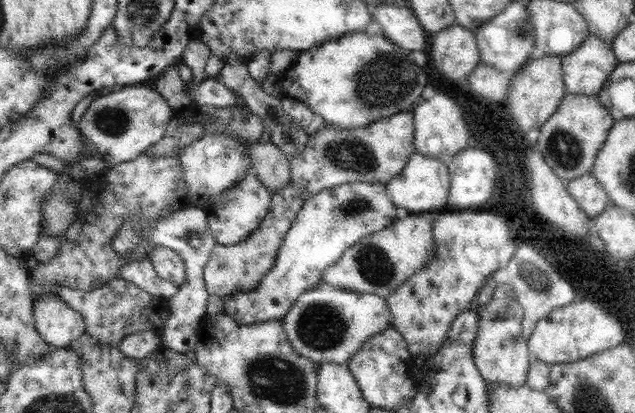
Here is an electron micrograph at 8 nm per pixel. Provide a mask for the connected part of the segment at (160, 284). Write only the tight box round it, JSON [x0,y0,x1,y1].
[120,259,180,299]

